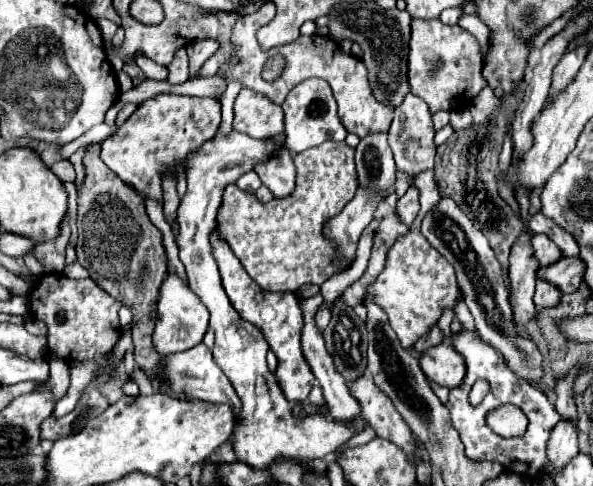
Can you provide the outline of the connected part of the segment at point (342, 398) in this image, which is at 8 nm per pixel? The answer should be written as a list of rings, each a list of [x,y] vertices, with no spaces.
[[[316,294],[316,296],[306,298],[304,304],[302,304],[302,312],[304,312],[302,350],[304,350],[304,356],[306,356],[308,364],[310,364],[310,368],[312,368],[314,376],[316,376],[316,380],[320,382],[320,386],[322,386],[322,390],[324,390],[324,400],[328,400],[328,414],[330,414],[334,420],[338,420],[338,422],[350,422],[350,420],[354,420],[354,418],[360,414],[360,402],[350,394],[344,376],[340,376],[340,372],[336,370],[334,360],[332,360],[332,356],[328,354],[328,350],[326,350],[326,346],[324,346],[324,338],[322,338],[322,334],[318,332],[318,328],[316,328],[316,324],[314,324],[314,314],[316,314],[316,310],[318,310],[318,306],[320,306],[322,302],[324,302],[322,294]]]

